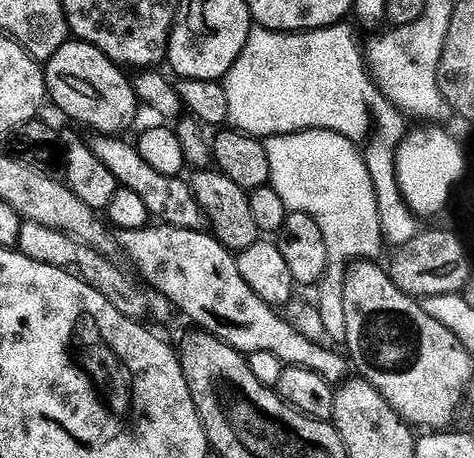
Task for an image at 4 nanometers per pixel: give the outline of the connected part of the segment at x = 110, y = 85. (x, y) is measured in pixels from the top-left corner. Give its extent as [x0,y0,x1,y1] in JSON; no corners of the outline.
[45,40,140,135]

